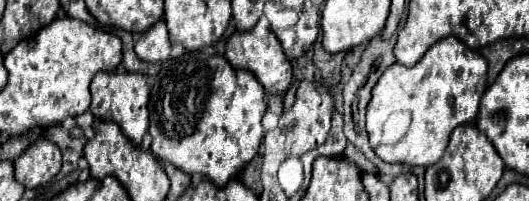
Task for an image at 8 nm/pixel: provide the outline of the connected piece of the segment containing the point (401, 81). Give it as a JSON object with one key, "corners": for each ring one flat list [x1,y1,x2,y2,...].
{"corners":[[449,36,433,44,425,56,411,68,403,64,393,64,385,70,373,88,373,98,367,106,367,132,373,150,391,164,411,164,411,166,431,166,439,162,441,154,449,144,449,134,453,128,475,120,479,110,479,100,487,88,487,60,469,50,459,38]]}

